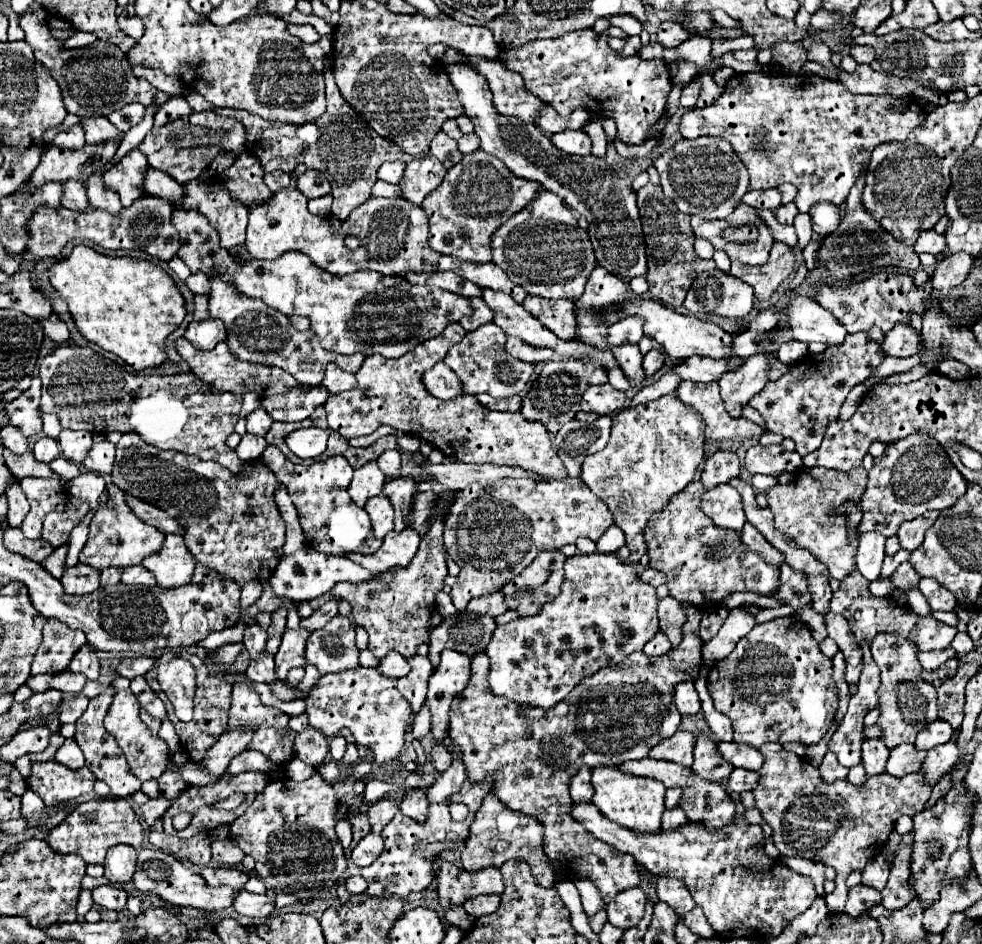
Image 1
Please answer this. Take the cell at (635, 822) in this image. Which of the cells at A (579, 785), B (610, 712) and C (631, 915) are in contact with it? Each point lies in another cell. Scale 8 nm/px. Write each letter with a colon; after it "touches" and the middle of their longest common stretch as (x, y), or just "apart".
A: touches (592, 785)
B: touches (603, 766)
C: apart

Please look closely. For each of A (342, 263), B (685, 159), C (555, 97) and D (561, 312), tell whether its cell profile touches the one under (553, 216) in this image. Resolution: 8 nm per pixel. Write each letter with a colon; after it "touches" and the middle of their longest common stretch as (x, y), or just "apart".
A: touches (509, 277)
B: apart
C: apart
D: touches (550, 298)

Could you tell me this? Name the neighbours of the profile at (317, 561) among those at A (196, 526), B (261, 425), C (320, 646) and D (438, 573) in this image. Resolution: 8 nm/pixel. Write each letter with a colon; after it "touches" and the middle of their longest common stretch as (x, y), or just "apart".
A: touches (275, 568)
B: apart
C: apart
D: touches (350, 582)

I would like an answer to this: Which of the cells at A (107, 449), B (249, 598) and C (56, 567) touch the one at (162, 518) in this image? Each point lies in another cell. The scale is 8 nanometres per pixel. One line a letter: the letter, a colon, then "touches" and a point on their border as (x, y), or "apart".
A: apart
B: apart
C: apart

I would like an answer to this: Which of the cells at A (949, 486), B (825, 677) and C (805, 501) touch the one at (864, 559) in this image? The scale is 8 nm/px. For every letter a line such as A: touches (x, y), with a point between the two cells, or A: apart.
A: touches (875, 532)
B: apart
C: touches (856, 551)

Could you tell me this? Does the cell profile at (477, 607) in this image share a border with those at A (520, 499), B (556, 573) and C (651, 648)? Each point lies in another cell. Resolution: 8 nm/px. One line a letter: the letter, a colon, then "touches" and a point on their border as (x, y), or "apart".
A: touches (481, 596)
B: touches (504, 600)
C: apart

